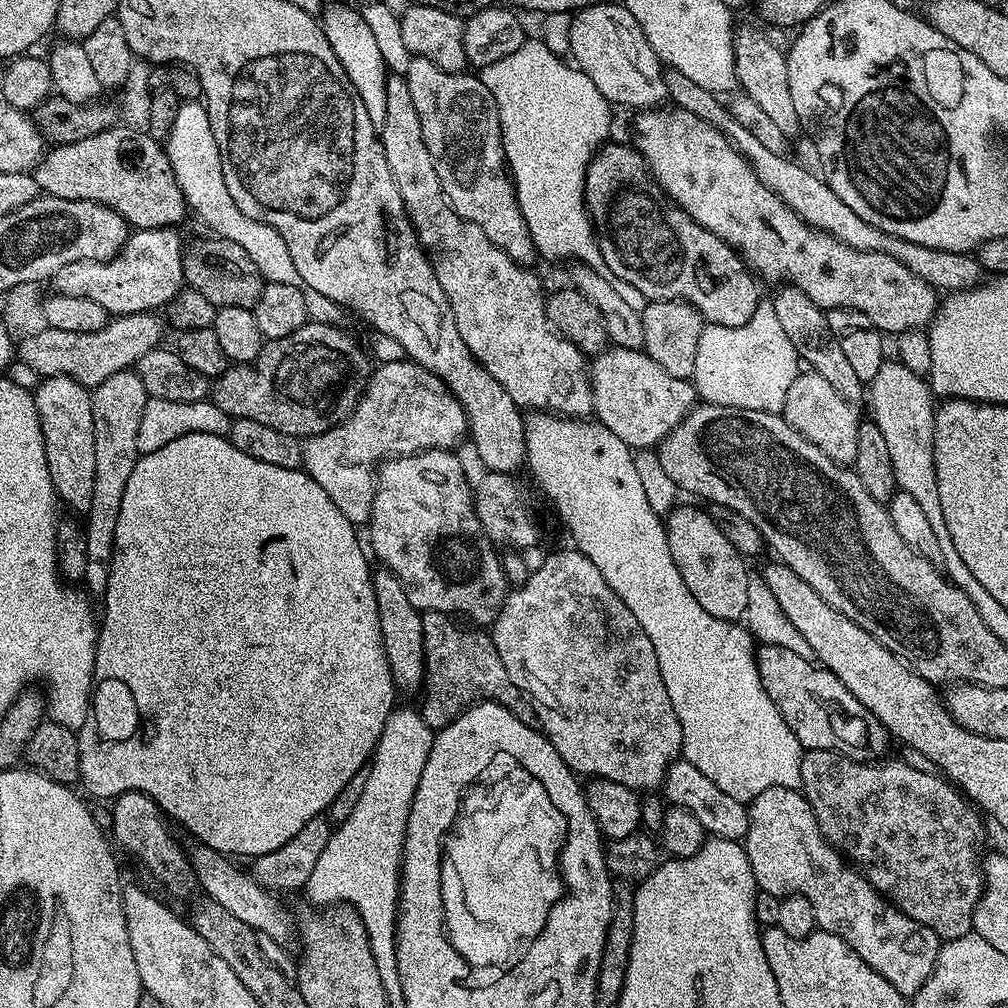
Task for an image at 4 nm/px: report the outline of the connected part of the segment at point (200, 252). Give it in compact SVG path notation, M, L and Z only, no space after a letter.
M211 238L189 243L184 253L184 279L187 287L193 288L208 298L217 308L242 306L255 309L266 283L263 274L254 266L250 254L238 246L238 242Z

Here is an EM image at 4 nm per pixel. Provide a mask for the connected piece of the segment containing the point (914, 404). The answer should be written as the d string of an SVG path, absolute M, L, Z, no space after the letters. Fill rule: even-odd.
M895 358L885 359L883 365L874 374L870 381L870 396L872 392L872 412L871 419L875 420L878 430L882 430L886 446L890 449L890 462L894 466L894 478L896 479L897 489L913 495L918 501L918 506L922 506L930 526L934 530L934 535L938 537L938 547L942 549L943 571L947 573L956 564L960 566L962 557L958 550L954 550L954 538L950 538L950 530L946 530L946 517L942 514L942 502L938 499L938 482L936 481L936 471L934 470L934 418L936 408L934 393L929 381L925 377L914 374L914 370L908 370L906 366Z

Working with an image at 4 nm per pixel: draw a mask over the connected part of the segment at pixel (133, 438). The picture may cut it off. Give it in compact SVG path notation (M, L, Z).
M135 370L110 374L92 392L92 413L94 414L94 498L90 508L94 510L119 510L122 504L122 490L126 490L126 478L134 470L138 453L138 426L150 397L142 378Z

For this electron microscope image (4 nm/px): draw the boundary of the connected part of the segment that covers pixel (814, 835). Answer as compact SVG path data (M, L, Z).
M778 782L770 790L762 790L762 794L755 796L747 805L748 834L742 843L750 858L757 889L761 893L769 892L775 898L793 894L804 896L812 904L819 931L843 937L873 970L886 977L905 998L915 996L936 967L936 955L940 953L942 943L940 937L923 919L910 918L896 905L888 903L860 871L846 863L845 857L820 832L820 824L803 791L793 788L783 788L783 783Z

